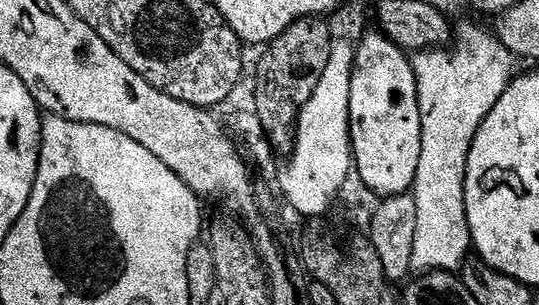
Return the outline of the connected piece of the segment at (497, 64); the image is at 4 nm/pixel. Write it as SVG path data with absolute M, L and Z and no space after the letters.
M463 26L460 30L458 27L457 37L450 48L420 50L414 55L413 65L421 108L421 160L413 187L417 204L417 236L413 238L411 264L419 272L455 272L466 260L467 253L470 255L473 250L465 208L467 161L471 145L485 116L493 112L497 100L501 100L501 96L511 85L512 77L516 73L517 59L511 51L504 48L492 31L490 34L479 26Z

